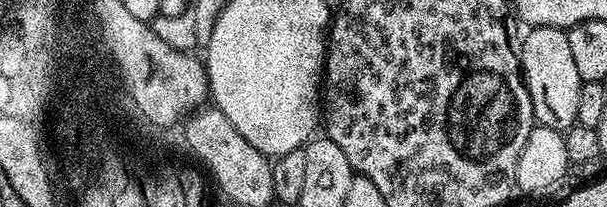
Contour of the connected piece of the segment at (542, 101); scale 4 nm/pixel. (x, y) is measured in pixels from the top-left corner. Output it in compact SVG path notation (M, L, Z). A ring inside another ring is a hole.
M552 26L530 27L521 38L519 64L523 68L523 83L531 97L536 123L564 132L576 125L577 95L581 93L583 81L577 76L567 31Z

